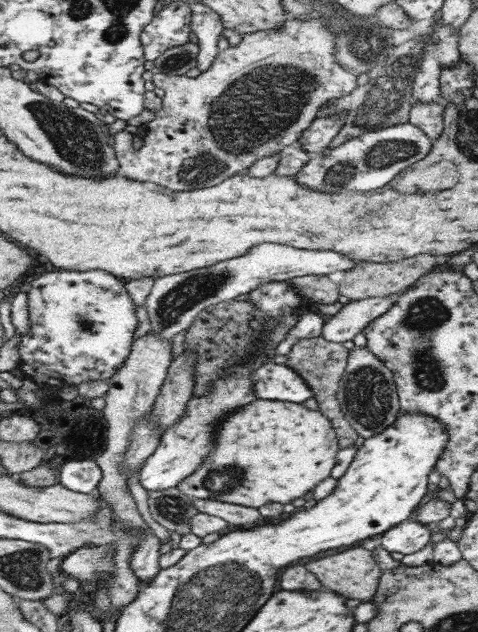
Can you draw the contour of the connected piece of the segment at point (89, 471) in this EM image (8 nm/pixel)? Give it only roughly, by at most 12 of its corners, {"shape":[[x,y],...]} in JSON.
{"shape":[[72,460],[60,484],[93,494],[103,471],[96,460]]}

